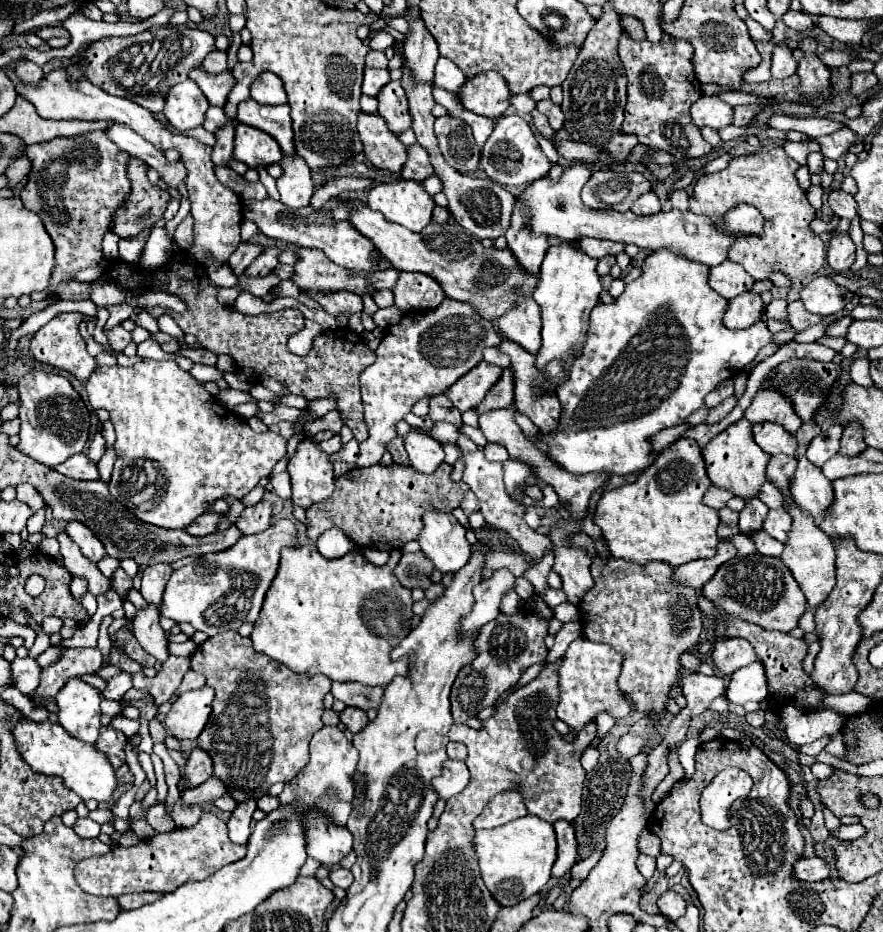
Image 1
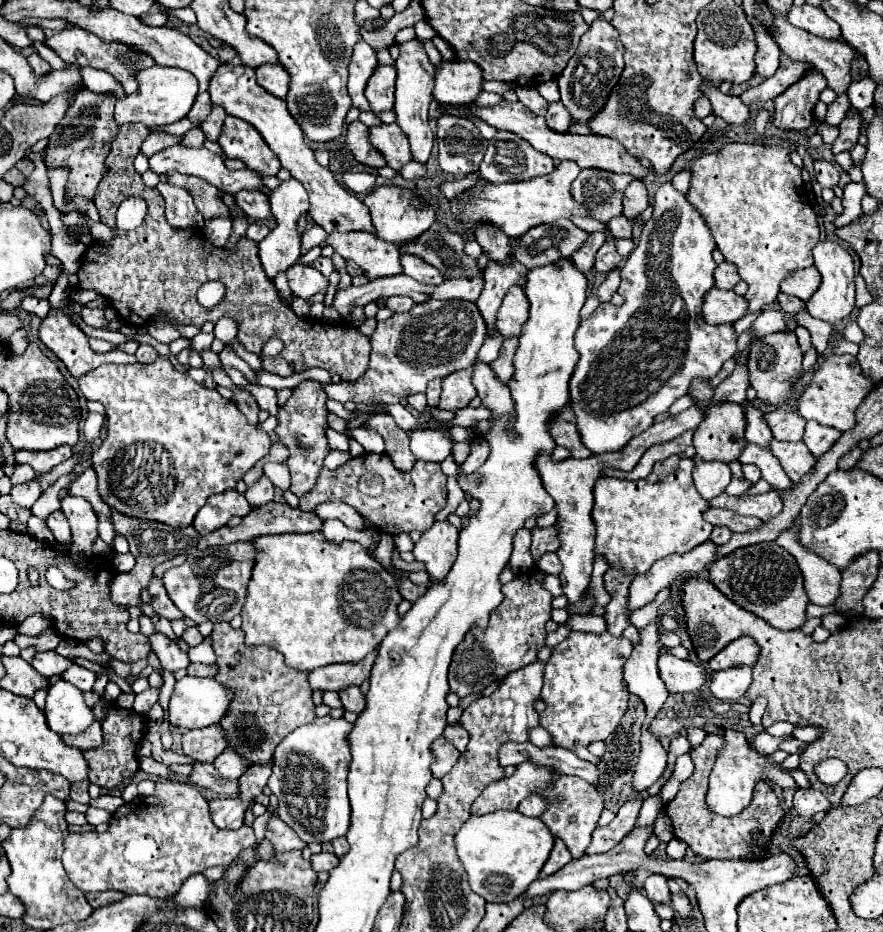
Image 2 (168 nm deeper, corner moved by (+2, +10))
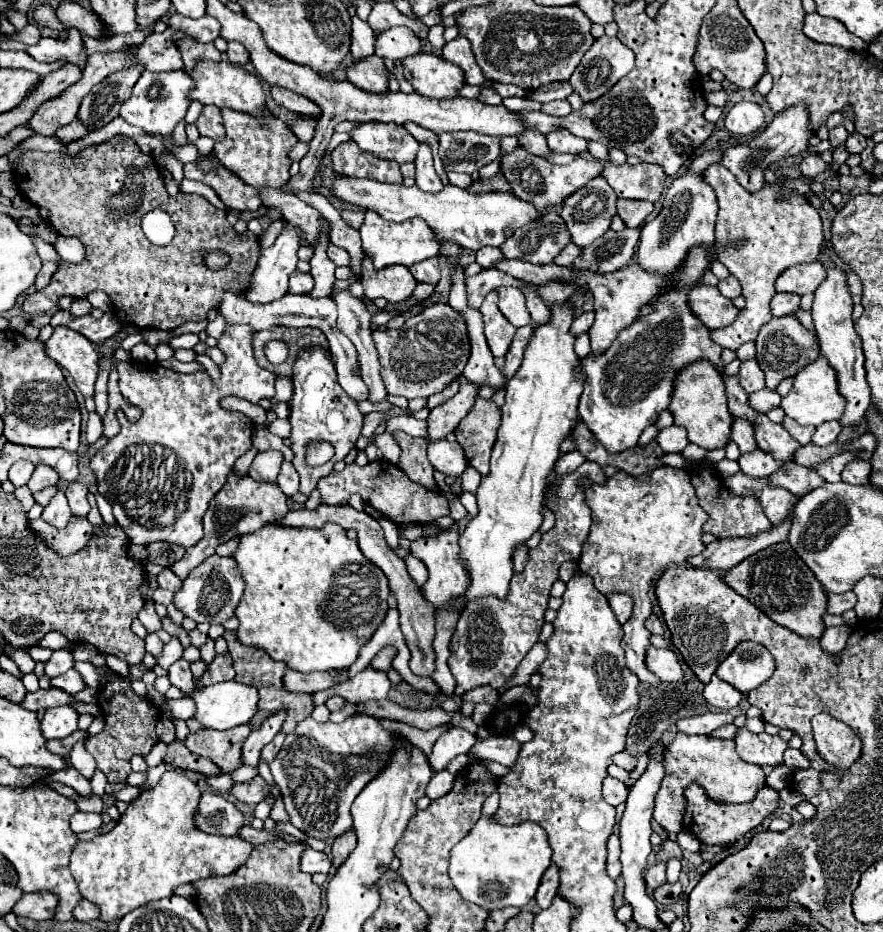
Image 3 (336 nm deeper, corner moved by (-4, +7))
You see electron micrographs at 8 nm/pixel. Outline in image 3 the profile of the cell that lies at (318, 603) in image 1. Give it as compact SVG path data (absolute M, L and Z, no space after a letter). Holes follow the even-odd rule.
M327 523L321 529L293 529L279 525L265 525L255 533L243 535L237 551L233 553L245 579L245 593L235 611L241 621L237 639L245 645L265 649L275 661L287 663L287 667L313 673L347 669L359 657L359 649L379 629L389 609L387 599L391 595L385 573L365 559L357 541L345 535L339 525Z

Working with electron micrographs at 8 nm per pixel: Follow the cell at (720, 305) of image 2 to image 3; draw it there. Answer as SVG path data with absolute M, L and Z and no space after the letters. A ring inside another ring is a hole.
M707 285L695 287L689 293L689 307L711 331L731 325L739 315L739 309L733 305L731 299L723 297L717 287Z

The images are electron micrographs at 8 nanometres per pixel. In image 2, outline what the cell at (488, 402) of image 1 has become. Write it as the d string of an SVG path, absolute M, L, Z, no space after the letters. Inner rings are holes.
M505 338L503 346L499 350L499 358L491 362L491 368L497 372L497 376L507 384L509 376L513 376L513 356L517 350L517 338Z

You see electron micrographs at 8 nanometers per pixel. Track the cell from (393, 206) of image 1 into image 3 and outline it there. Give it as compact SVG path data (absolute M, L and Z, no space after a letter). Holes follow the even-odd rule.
M365 211L365 223L359 229L363 251L373 257L375 269L387 267L387 265L413 265L419 261L425 261L429 257L435 257L439 253L439 241L435 239L433 231L423 223L423 219L411 219L403 223L391 223L383 219L381 215L375 215L375 211Z

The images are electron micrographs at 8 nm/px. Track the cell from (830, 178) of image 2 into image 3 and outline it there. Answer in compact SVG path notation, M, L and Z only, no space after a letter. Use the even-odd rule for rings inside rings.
M809 155L799 163L799 169L803 175L817 177L817 175L823 175L827 171L827 163L819 155Z

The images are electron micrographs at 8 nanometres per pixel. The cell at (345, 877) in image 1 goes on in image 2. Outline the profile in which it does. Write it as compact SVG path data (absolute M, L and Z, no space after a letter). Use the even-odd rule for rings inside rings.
M321 852L321 854L313 854L313 856L311 856L311 866L313 866L315 872L319 872L319 870L329 872L329 870L333 870L333 868L337 866L337 860L339 860L339 858L337 858L335 854Z

